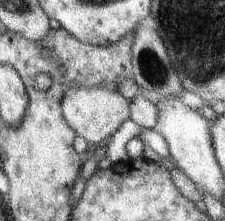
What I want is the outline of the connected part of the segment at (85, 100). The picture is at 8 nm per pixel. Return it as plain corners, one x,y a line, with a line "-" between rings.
72,87
65,91
61,100
61,109
64,120
78,135
87,140
89,144
98,146
109,141
112,135
131,118
129,102
118,91
111,91
102,87

